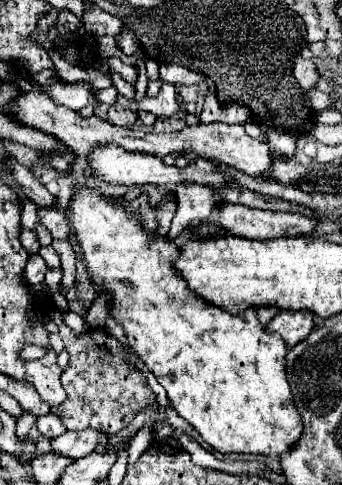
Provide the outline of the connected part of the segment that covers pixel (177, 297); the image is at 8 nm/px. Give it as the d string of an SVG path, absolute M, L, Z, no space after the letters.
M80 188L80 190L74 190L72 192L72 228L76 230L76 238L82 246L82 254L86 256L86 262L88 262L88 270L90 270L90 280L92 280L92 290L96 294L102 294L102 292L110 292L112 294L112 310L110 310L110 316L124 328L126 336L128 336L128 342L130 346L138 352L140 360L152 370L152 374L156 376L156 380L166 388L168 392L168 398L172 402L172 408L188 422L196 428L196 432L202 436L202 440L206 444L210 444L214 450L218 450L220 454L264 454L264 456L282 456L286 454L288 450L294 448L296 440L300 440L302 436L302 428L304 428L304 422L296 410L296 404L294 404L294 396L292 396L292 390L290 390L290 384L286 380L286 344L280 336L276 334L266 334L262 324L258 322L258 316L256 316L256 310L250 308L250 310L244 310L240 312L238 316L232 316L228 314L226 310L222 308L216 308L212 304L208 304L206 300L202 300L198 294L194 294L188 284L180 278L180 274L172 268L172 260L178 258L180 250L178 246L174 246L170 240L166 240L164 236L152 236L148 232L144 232L142 228L142 220L140 216L132 216L128 212L124 212L124 208L120 206L110 206L108 204L108 196L102 196L94 190L88 190L88 188Z

